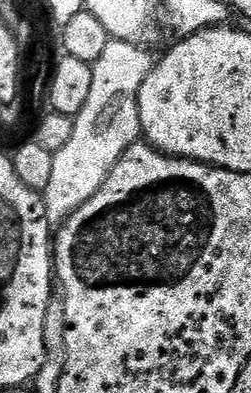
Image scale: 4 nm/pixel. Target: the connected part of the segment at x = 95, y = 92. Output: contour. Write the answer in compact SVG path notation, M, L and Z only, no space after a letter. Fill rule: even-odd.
M111 39L104 53L100 53L100 57L92 64L92 89L88 93L88 101L84 101L84 109L80 109L80 113L74 116L74 132L68 140L68 145L54 152L52 178L48 180L48 189L40 192L51 228L61 227L68 217L72 217L76 209L80 209L80 205L84 205L84 201L96 197L100 185L104 185L108 173L118 164L120 157L124 157L124 153L131 145L139 142L142 135L138 104L140 85L144 85L144 77L148 77L156 62L155 56L150 56L146 49L137 43Z

